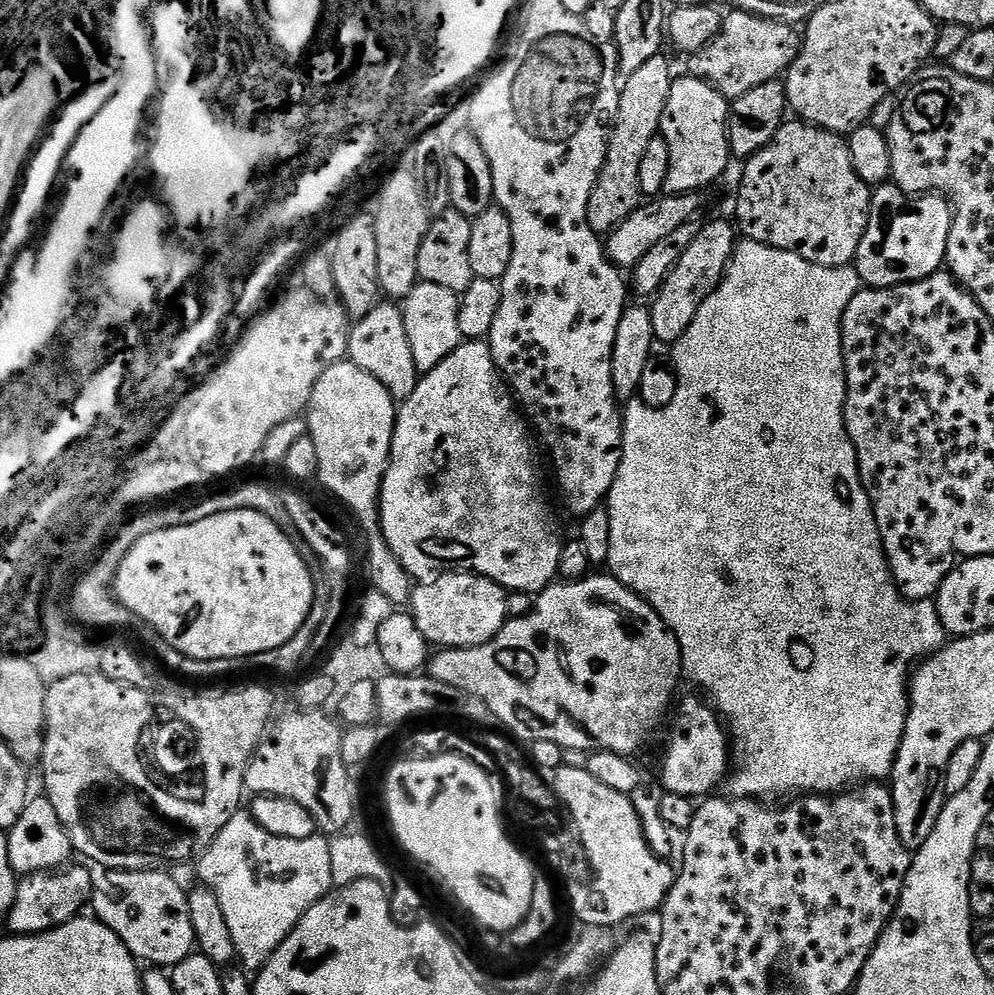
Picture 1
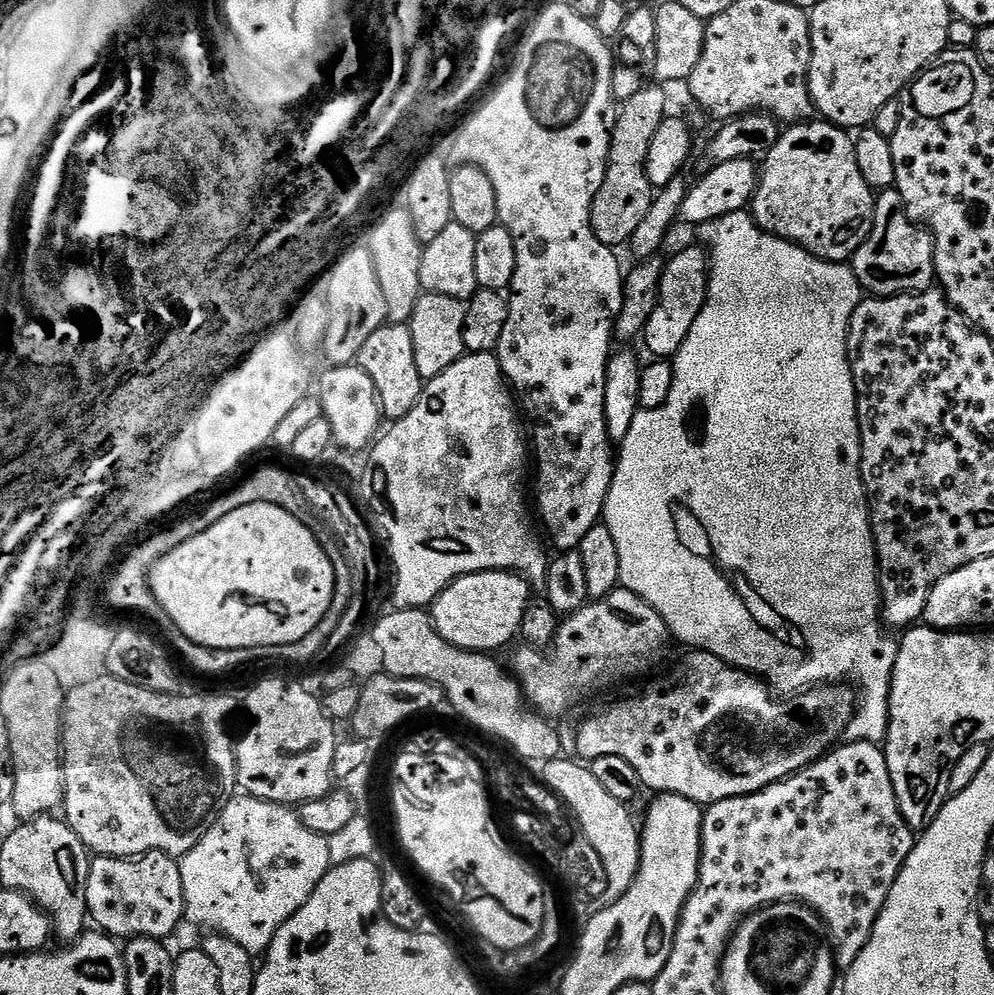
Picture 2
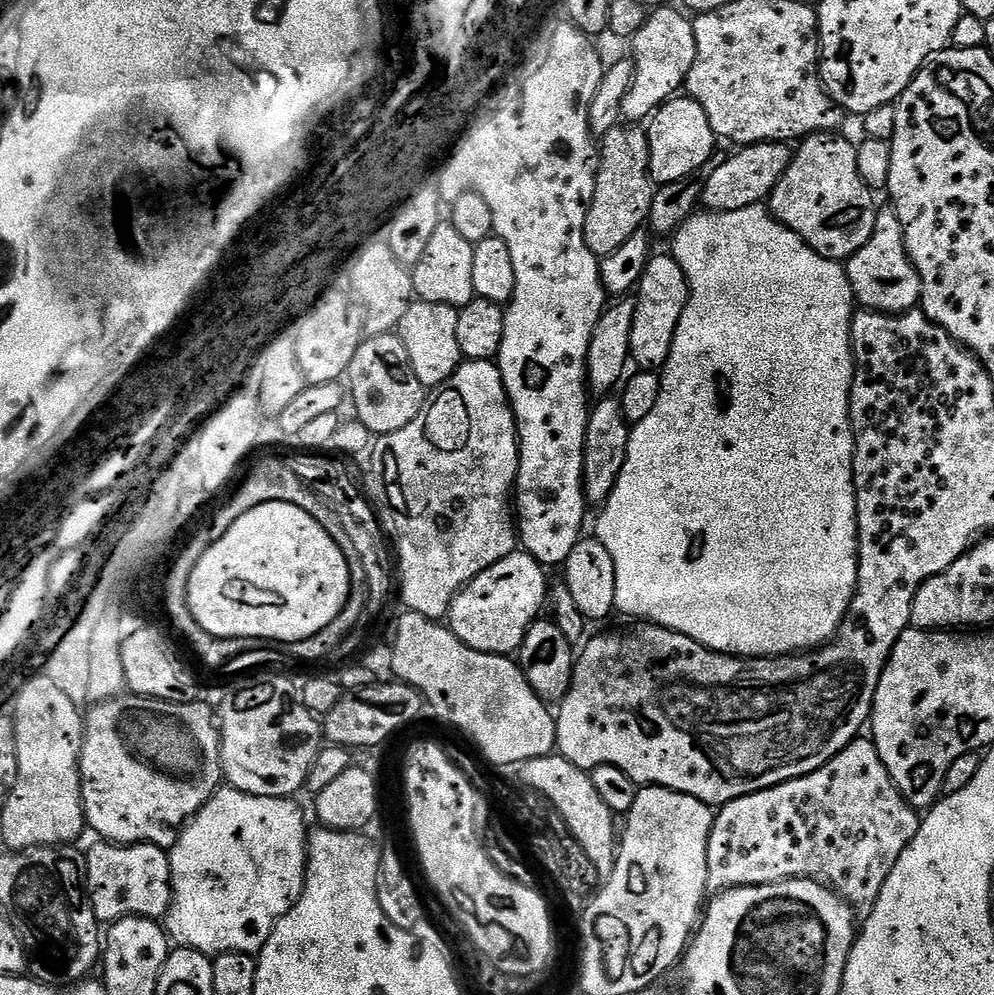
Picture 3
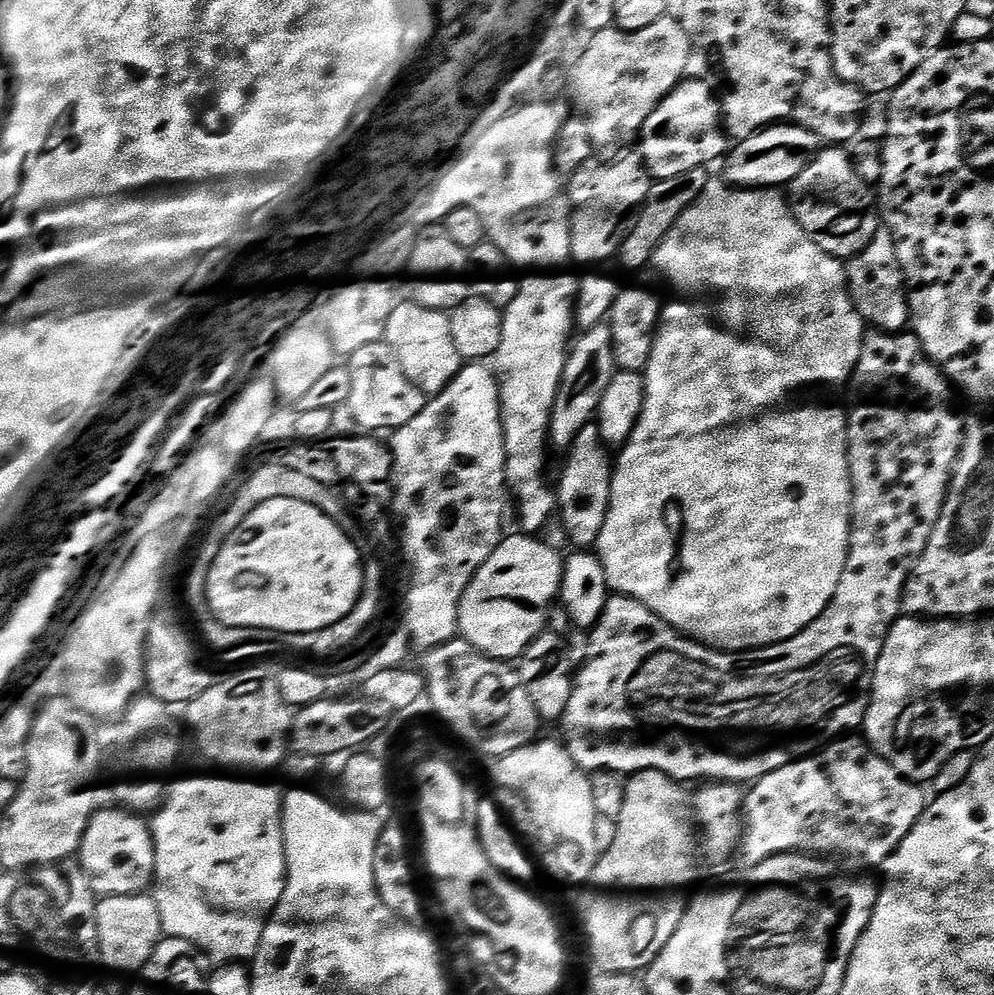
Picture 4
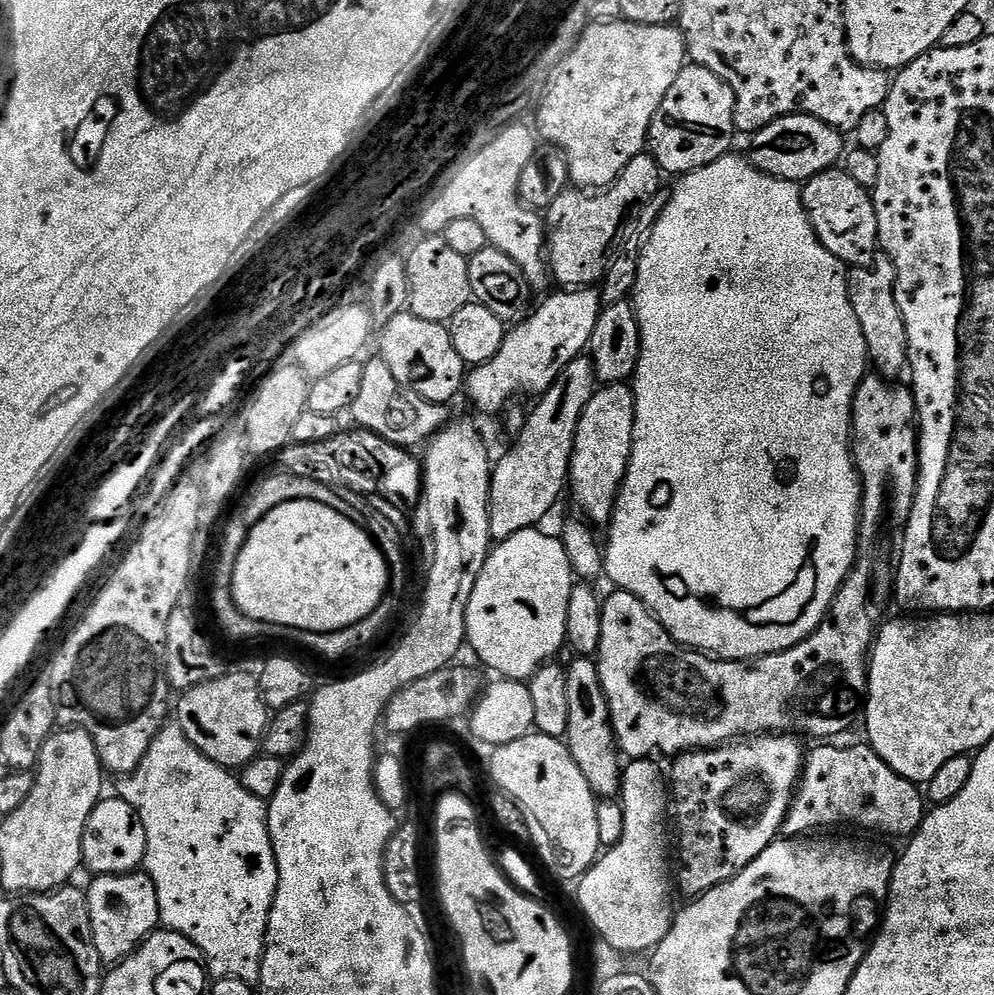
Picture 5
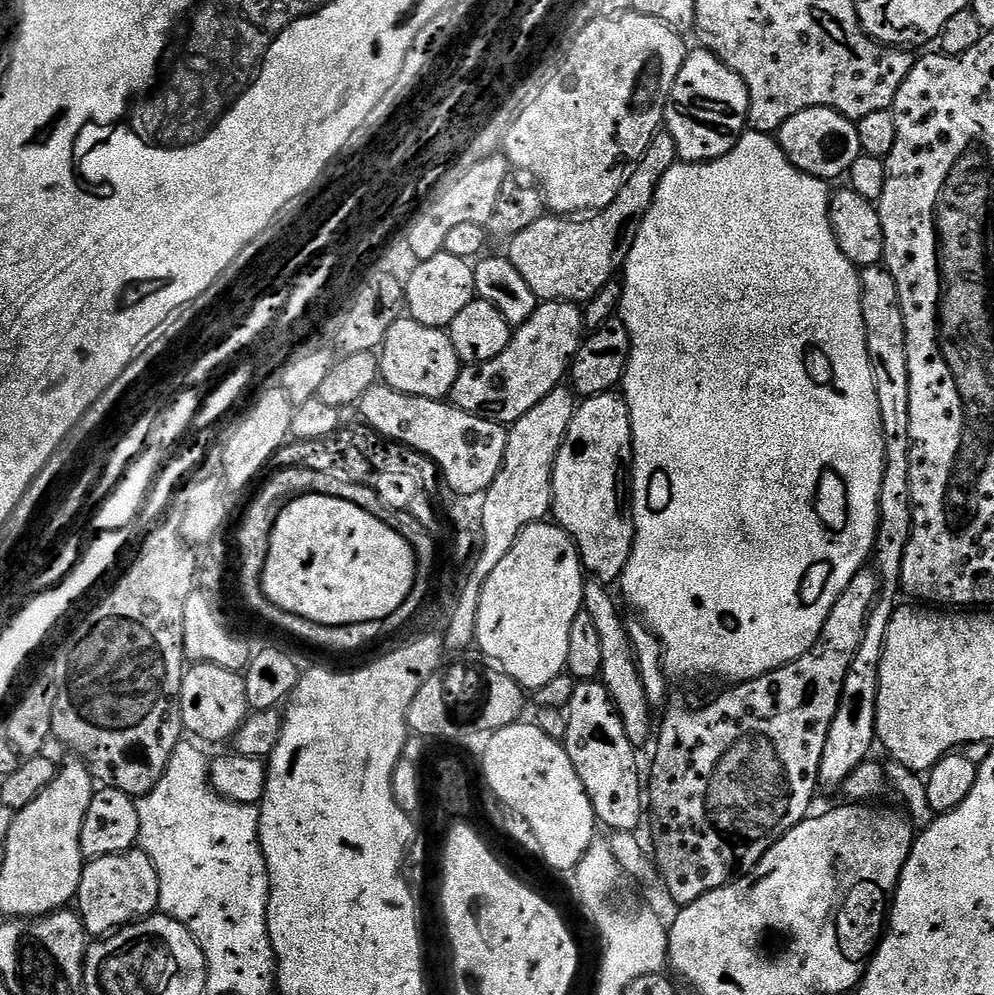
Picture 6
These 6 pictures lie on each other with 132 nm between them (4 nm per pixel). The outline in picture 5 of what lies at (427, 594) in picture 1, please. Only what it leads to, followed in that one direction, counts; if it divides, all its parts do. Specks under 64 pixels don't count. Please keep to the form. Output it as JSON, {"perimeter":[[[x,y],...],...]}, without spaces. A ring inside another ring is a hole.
{"perimeter":[[[539,527],[522,529],[512,537],[499,541],[489,551],[482,574],[478,574],[474,594],[470,594],[466,610],[467,647],[472,647],[477,658],[486,667],[493,668],[500,678],[528,682],[566,644],[566,606],[570,606],[574,583],[570,558],[566,558],[559,535],[547,536],[540,531],[544,530]]]}

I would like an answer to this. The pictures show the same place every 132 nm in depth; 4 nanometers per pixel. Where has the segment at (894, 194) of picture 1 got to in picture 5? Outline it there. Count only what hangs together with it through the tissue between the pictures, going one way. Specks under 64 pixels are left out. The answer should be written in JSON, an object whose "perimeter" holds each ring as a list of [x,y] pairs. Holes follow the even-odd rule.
{"perimeter":[[[878,254],[868,267],[849,267],[847,273],[850,306],[854,306],[858,326],[862,326],[862,338],[866,338],[871,367],[885,380],[895,381],[903,372],[905,375],[908,368],[908,339],[906,322],[902,322],[902,310],[898,310],[896,301],[894,266],[888,256]]]}

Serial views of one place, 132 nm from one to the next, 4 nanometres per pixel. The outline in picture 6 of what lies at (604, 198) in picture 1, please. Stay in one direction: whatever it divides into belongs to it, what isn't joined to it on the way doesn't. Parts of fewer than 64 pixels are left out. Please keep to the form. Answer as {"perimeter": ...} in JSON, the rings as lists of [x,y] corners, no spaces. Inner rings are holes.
{"perimeter":[[[667,130],[656,133],[644,157],[629,171],[614,202],[587,218],[565,218],[545,214],[534,226],[526,226],[506,244],[508,261],[522,274],[537,301],[566,300],[577,306],[592,300],[623,269],[644,216],[654,202],[656,185],[662,182],[678,157],[674,138]]]}

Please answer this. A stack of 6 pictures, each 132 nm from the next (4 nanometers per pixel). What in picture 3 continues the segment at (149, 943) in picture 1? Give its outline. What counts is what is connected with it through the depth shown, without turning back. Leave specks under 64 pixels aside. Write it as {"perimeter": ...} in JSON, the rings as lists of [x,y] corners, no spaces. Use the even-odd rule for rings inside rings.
{"perimeter":[[[96,842],[92,849],[87,849],[86,859],[86,891],[97,920],[115,922],[127,916],[167,917],[172,901],[172,871],[165,849],[157,844]]]}

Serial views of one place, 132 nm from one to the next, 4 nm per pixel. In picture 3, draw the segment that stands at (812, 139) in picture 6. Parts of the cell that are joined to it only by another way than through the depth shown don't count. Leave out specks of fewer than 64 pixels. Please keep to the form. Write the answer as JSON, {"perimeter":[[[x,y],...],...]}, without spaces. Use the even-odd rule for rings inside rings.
{"perimeter":[[[784,142],[749,144],[741,147],[729,160],[719,161],[714,174],[710,174],[710,178],[705,180],[703,207],[710,212],[729,212],[767,201],[774,186],[788,169],[788,163],[792,161],[793,155],[793,149]]]}

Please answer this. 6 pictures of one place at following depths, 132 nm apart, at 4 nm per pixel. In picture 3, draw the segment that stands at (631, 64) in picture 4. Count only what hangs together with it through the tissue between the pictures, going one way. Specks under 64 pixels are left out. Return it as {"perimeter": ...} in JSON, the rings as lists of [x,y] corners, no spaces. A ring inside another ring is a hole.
{"perimeter":[[[660,8],[657,12],[653,11],[642,30],[638,30],[638,34],[631,37],[630,59],[636,66],[636,73],[620,107],[621,117],[625,121],[647,121],[665,100],[673,99],[685,87],[690,66],[696,57],[696,39],[692,20],[677,8]]]}

